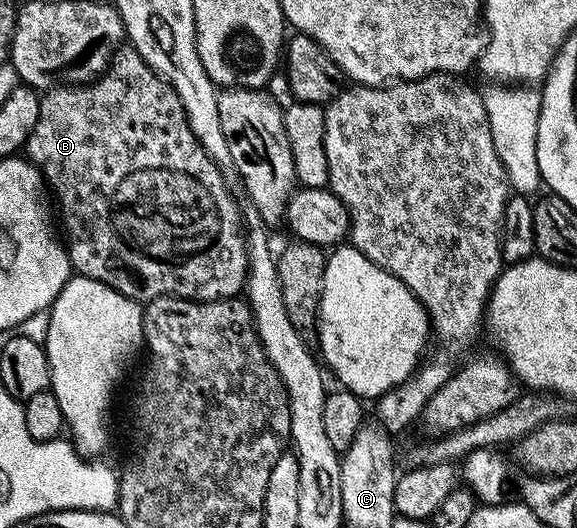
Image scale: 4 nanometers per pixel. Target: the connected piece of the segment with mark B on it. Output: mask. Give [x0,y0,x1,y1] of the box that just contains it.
[24,47,248,303]

